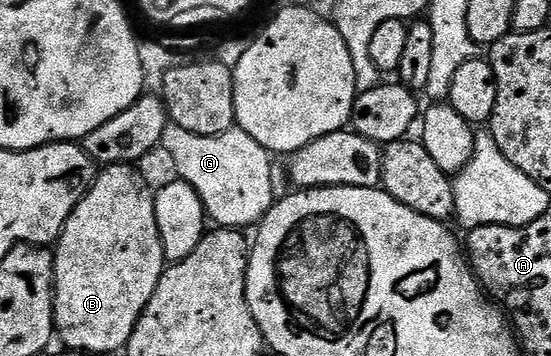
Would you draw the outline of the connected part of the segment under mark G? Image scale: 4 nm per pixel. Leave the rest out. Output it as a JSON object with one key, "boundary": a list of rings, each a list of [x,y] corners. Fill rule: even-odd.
{"boundary":[[[169,123],[160,139],[162,148],[173,157],[179,179],[194,186],[207,217],[217,227],[246,230],[263,220],[276,199],[272,192],[271,155],[240,127],[233,126],[216,136],[192,134]]]}

